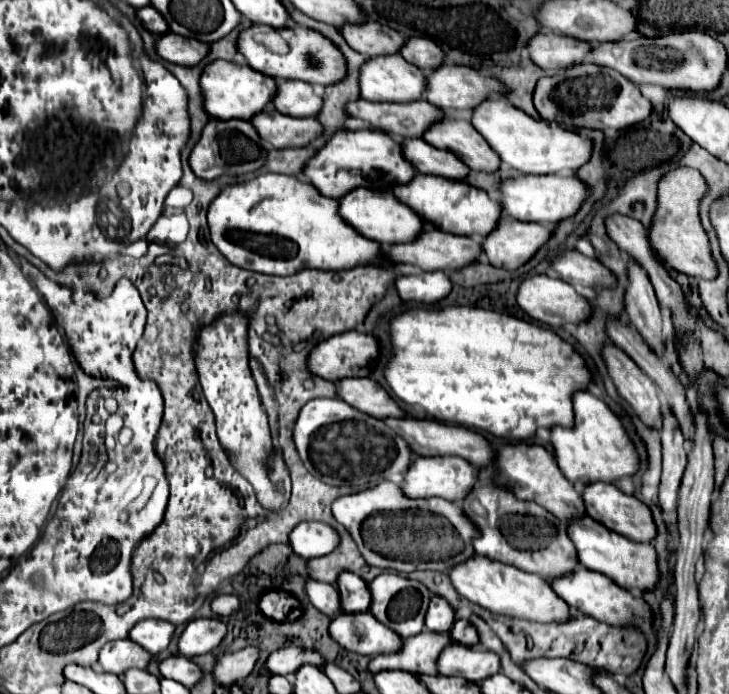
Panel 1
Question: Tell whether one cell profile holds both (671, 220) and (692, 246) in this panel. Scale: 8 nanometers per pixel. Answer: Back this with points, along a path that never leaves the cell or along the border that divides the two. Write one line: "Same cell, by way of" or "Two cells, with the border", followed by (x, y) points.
Same cell, by way of (682, 231)

